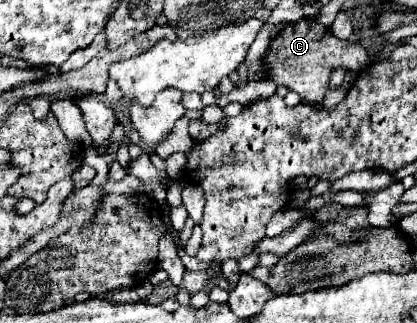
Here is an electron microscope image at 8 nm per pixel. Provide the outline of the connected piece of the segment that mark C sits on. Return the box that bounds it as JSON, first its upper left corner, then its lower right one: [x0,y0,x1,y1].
[263,18,369,104]

